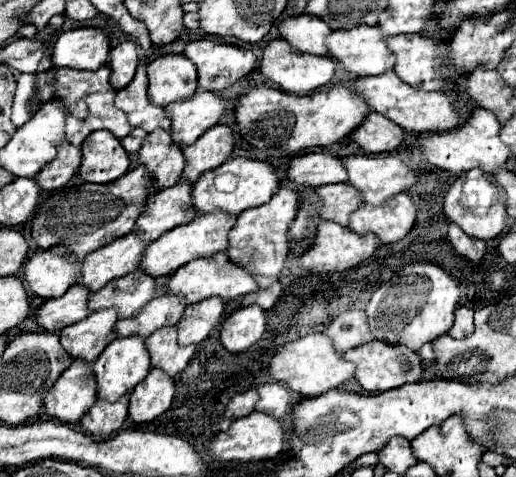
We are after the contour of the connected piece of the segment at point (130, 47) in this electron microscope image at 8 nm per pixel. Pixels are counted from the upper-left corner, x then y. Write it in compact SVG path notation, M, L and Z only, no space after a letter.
M131 40L117 44L109 54L109 68L111 68L109 82L111 82L111 86L115 90L125 88L133 80L137 64L139 64L137 44Z

